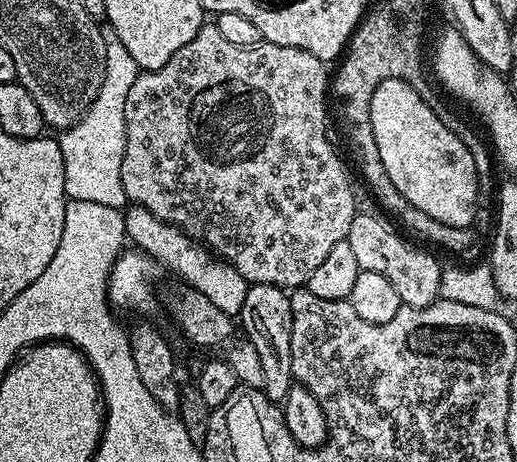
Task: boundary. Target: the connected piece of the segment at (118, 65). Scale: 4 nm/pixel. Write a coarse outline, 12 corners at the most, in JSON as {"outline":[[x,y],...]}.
{"outline":[[101,26],[98,97],[59,136],[68,199],[123,208],[126,93],[141,70]]}

